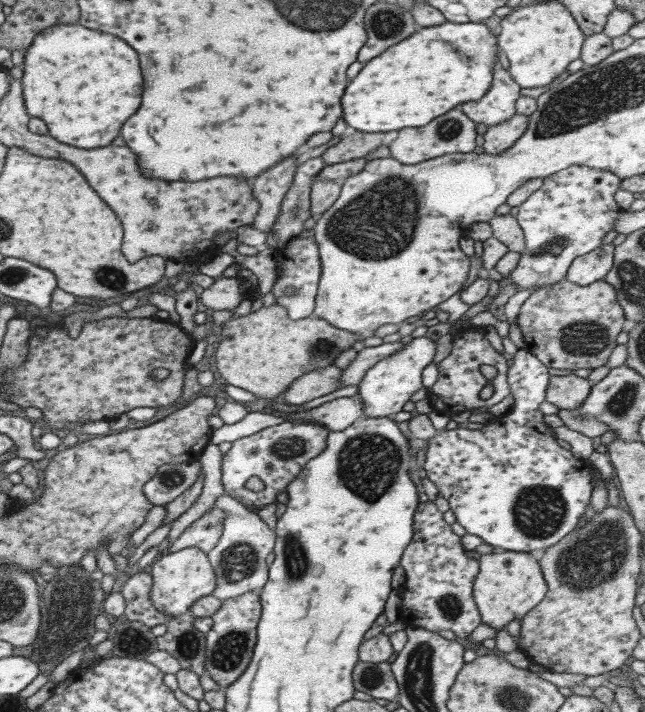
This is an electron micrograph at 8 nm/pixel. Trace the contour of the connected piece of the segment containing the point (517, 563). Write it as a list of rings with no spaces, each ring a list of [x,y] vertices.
[[[494,550],[481,555],[477,562],[478,573],[472,584],[472,599],[480,622],[494,630],[505,628],[511,620],[520,620],[548,592],[536,554]]]

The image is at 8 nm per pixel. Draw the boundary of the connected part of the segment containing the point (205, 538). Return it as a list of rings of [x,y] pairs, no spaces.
[[[213,505],[211,509],[183,529],[181,535],[169,544],[167,552],[177,552],[183,548],[197,547],[199,551],[208,553],[217,545],[221,537],[225,517],[226,512]]]

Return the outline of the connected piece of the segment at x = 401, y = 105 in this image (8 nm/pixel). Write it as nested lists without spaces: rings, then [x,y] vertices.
[[[445,21],[430,27],[420,27],[413,36],[389,46],[385,52],[371,58],[345,86],[341,96],[342,118],[348,130],[359,132],[389,132],[405,126],[425,126],[429,120],[445,114],[457,104],[482,98],[498,66],[497,53],[496,35],[482,23],[465,21],[457,24]]]

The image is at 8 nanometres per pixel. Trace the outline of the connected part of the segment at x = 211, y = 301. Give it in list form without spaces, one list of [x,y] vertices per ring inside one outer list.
[[[216,277],[209,288],[199,293],[199,302],[214,312],[216,310],[233,311],[244,298],[248,296],[242,295],[237,277]]]

